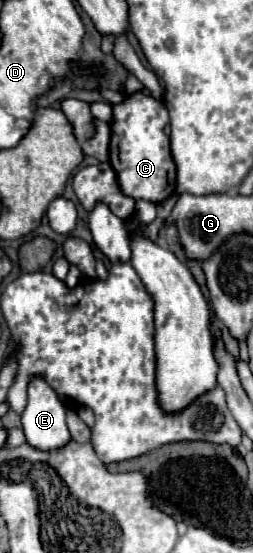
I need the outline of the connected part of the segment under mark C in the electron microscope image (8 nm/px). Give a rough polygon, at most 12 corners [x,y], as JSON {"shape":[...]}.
{"shape":[[163,101],[113,105],[109,163],[125,195],[175,191]]}

